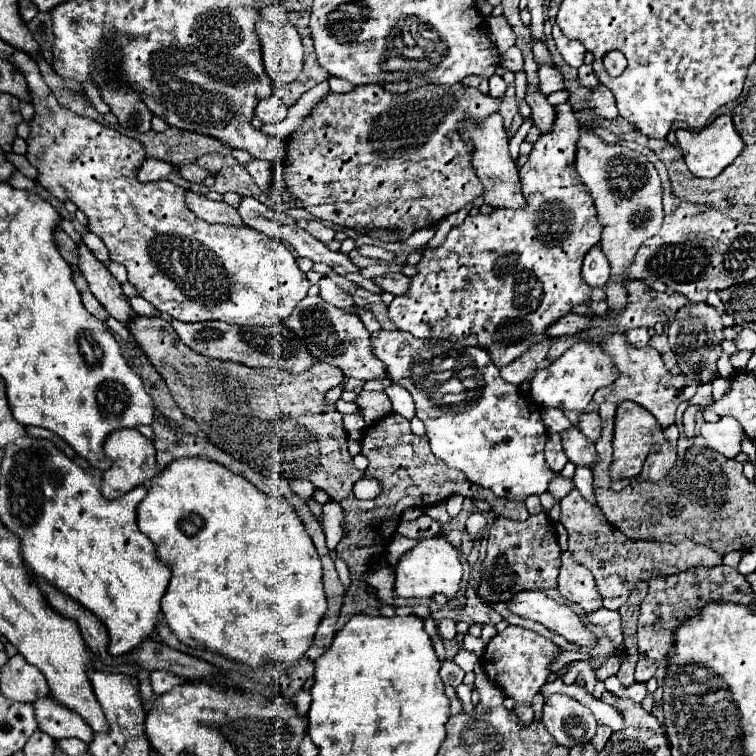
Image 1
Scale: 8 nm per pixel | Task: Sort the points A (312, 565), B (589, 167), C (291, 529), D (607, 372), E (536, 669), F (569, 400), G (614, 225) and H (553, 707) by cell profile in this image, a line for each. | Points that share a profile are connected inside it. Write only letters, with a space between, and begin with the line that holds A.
A C
B G
D F
E
H

